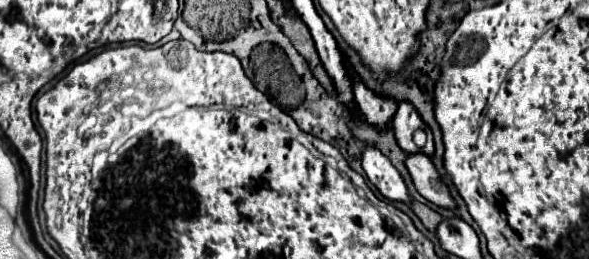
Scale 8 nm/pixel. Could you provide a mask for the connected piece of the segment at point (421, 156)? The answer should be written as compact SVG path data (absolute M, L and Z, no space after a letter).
M412 152L406 154L404 160L412 182L416 186L416 190L430 202L434 202L436 206L444 206L444 208L456 208L448 188L444 186L444 182L440 182L440 176L436 172L436 168L432 166L430 158L424 152Z

